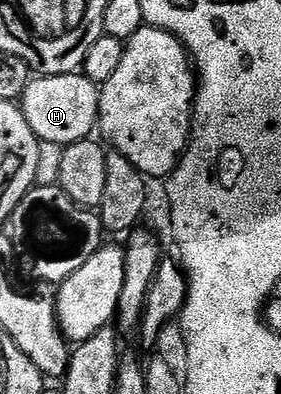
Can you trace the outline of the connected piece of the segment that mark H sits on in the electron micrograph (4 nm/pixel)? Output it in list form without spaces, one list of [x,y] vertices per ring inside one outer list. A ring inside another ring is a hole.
[[[84,73],[30,78],[19,100],[27,125],[31,125],[38,140],[62,145],[79,143],[94,134],[92,131],[95,131],[99,123],[100,104],[98,84],[92,83]]]

